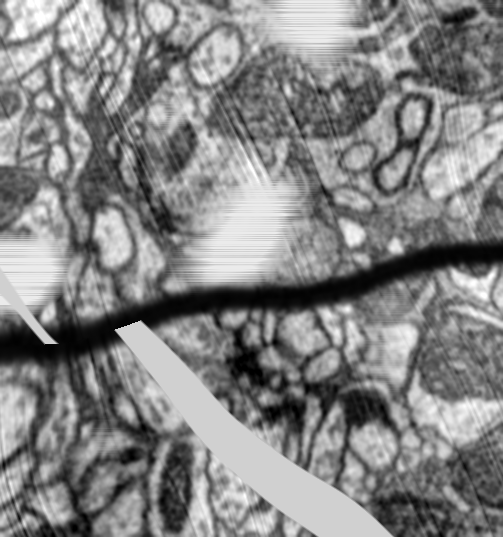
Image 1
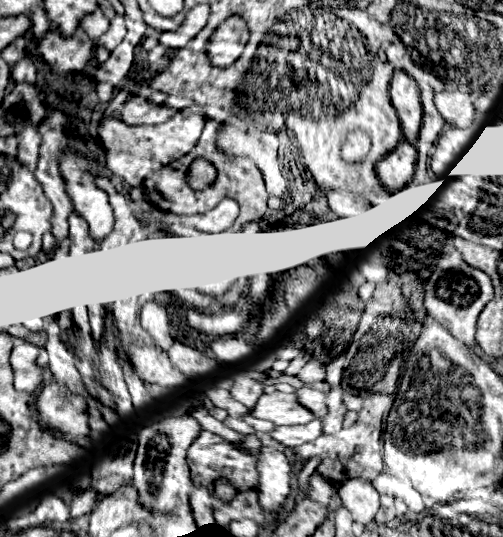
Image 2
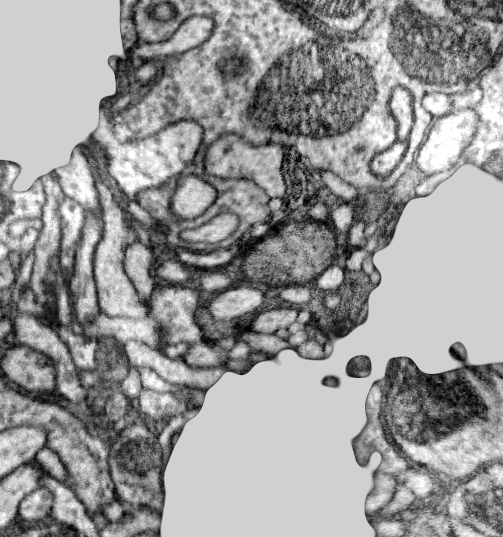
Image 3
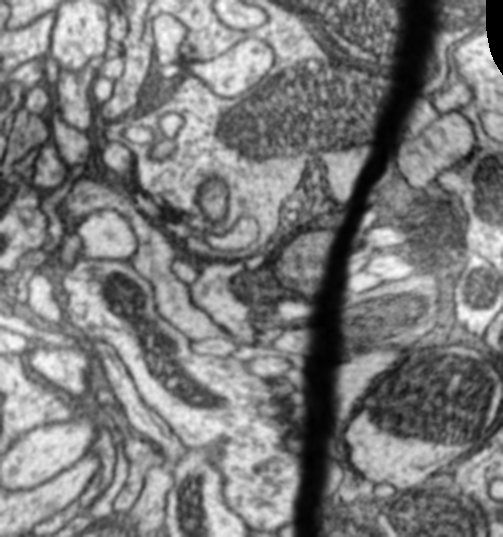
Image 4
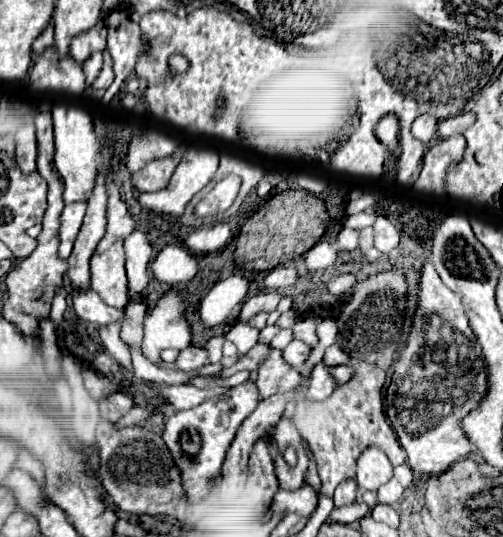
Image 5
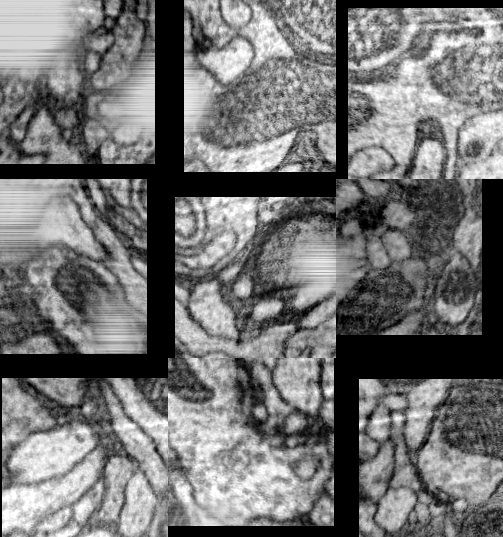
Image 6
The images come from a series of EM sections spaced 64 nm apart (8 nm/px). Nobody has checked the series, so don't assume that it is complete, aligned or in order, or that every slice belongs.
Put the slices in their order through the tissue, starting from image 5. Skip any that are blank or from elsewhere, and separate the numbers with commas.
5, 3, 2, 1, 4, 6

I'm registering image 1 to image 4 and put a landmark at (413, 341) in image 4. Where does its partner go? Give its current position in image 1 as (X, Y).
(434, 303)

